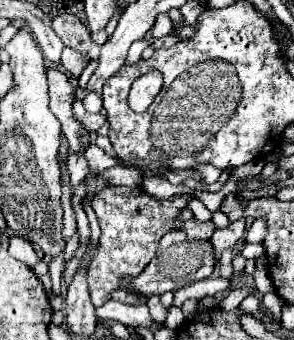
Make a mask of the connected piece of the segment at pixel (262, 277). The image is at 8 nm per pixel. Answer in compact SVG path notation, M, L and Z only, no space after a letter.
M259 266L253 276L255 276L255 286L257 286L257 290L261 294L267 294L267 292L273 292L275 290L273 284L271 284L271 280L269 280L269 274L267 274L267 268L265 266Z

